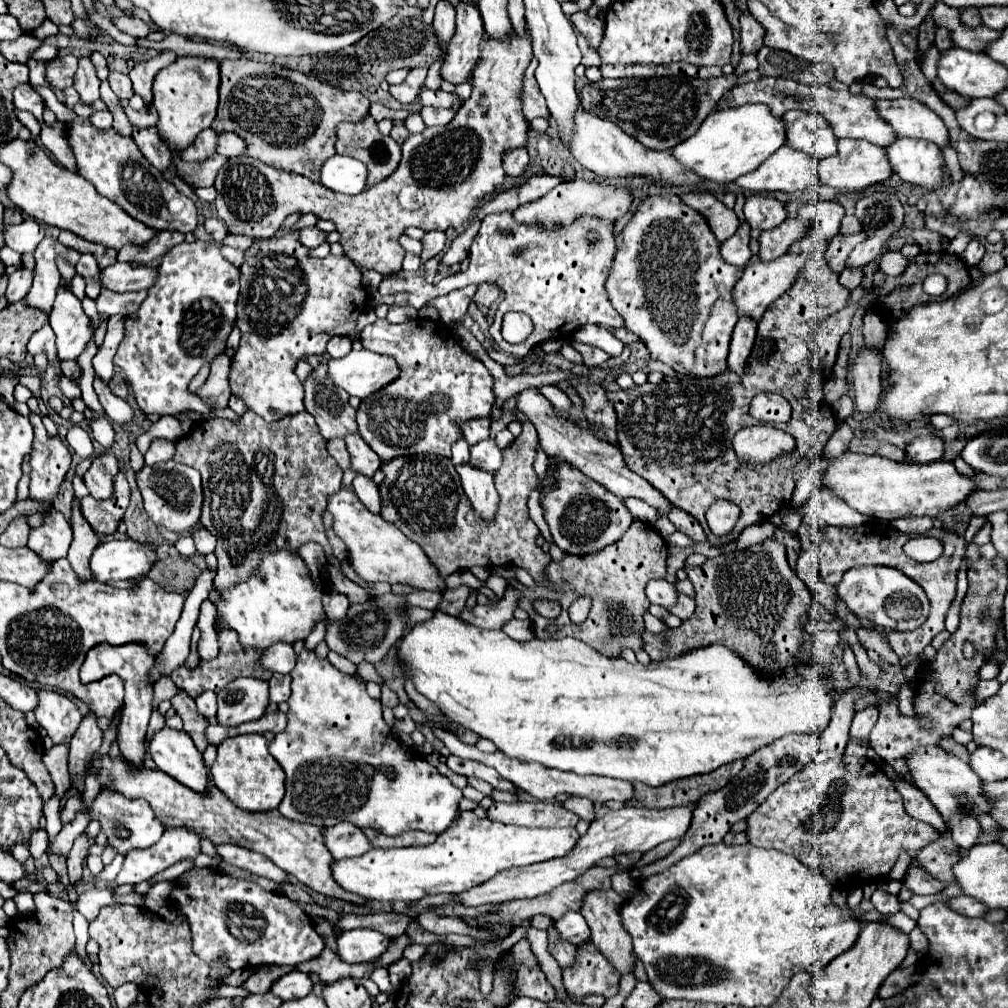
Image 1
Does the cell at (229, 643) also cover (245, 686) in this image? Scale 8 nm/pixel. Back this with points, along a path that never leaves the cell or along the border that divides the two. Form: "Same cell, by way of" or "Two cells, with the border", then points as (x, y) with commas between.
Two cells, with the border (218, 694), (222, 689), (226, 688), (226, 685), (231, 684), (232, 681), (240, 677), (255, 677), (268, 682)

